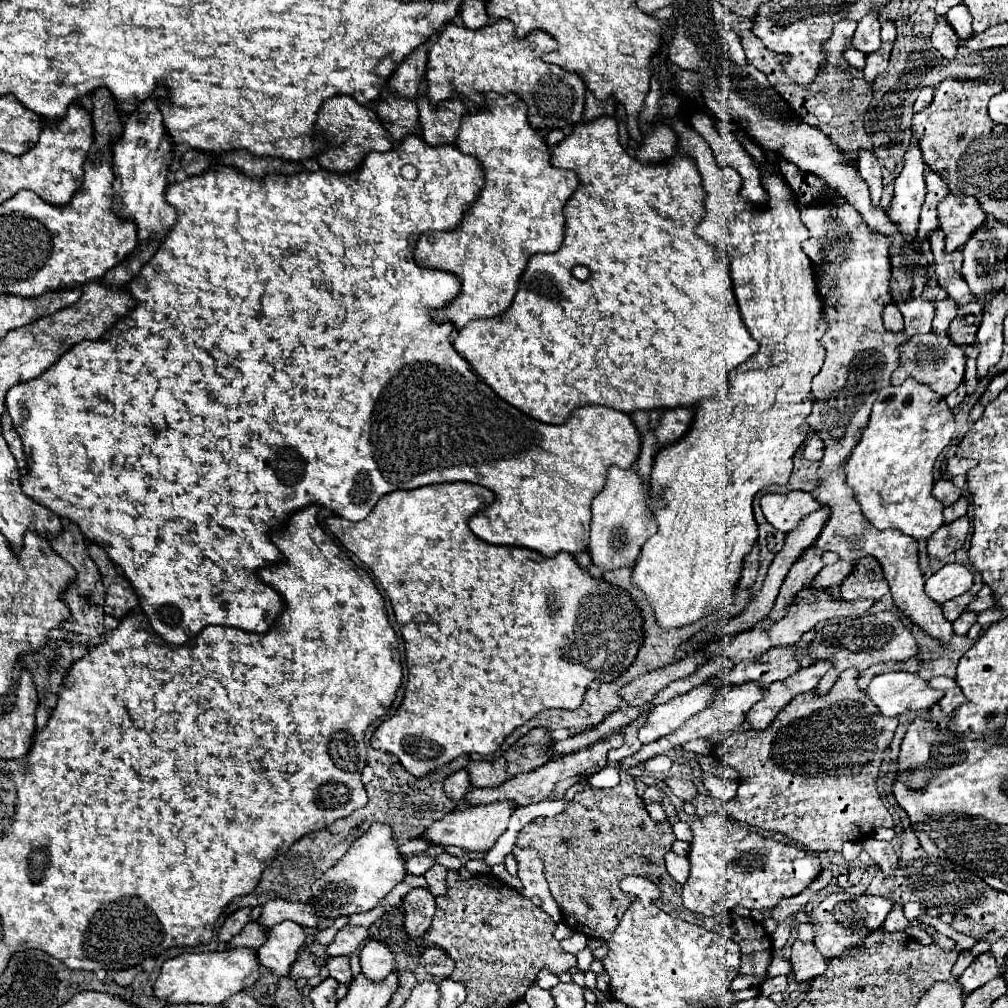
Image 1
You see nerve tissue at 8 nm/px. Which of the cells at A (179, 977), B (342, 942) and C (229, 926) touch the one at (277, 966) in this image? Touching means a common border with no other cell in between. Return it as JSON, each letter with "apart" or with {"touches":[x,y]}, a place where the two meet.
{"A":{"touches":[256,957]},"B":"apart","C":"apart"}

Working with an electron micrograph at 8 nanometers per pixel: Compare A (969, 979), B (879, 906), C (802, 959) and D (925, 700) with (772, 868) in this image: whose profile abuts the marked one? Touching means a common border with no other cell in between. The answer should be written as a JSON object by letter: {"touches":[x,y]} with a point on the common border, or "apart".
{"A":"apart","B":"apart","C":"apart","D":"apart"}

